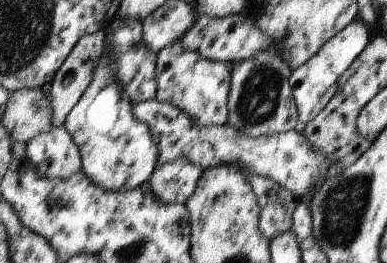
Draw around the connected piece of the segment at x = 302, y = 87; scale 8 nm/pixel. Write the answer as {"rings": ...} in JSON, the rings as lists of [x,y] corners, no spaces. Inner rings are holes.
{"rings":[[[353,21],[344,27],[339,34],[334,35],[307,63],[292,71],[291,84],[295,93],[295,102],[299,111],[301,123],[309,123],[319,115],[325,106],[335,97],[339,87],[339,79],[343,77],[348,67],[366,49],[369,43],[367,27],[363,21]]]}

